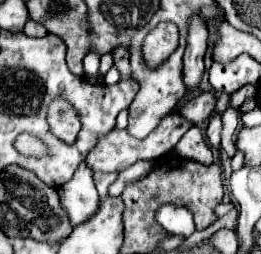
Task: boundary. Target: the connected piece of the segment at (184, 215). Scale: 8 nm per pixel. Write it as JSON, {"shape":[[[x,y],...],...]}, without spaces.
{"shape":[[[164,204],[156,212],[156,220],[160,226],[164,226],[170,234],[184,234],[192,236],[194,232],[194,220],[192,214],[186,208],[174,206],[174,204]]]}

